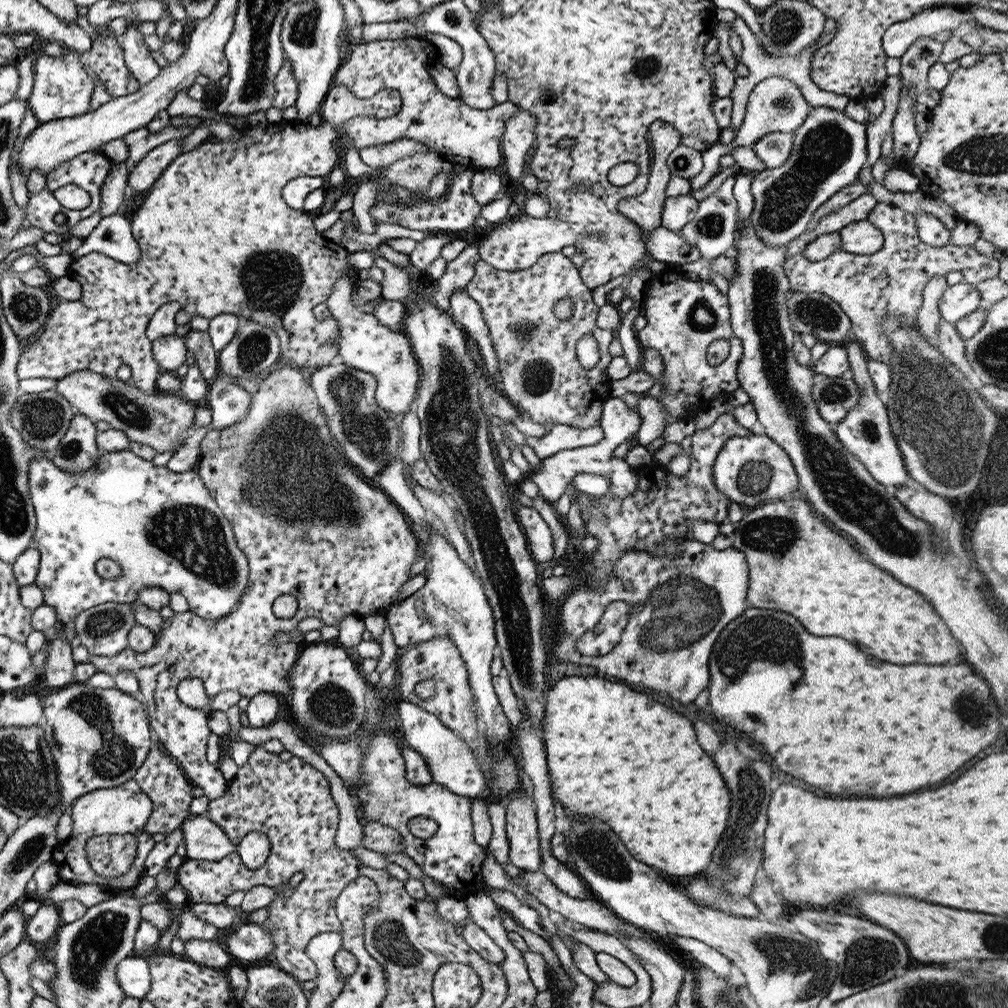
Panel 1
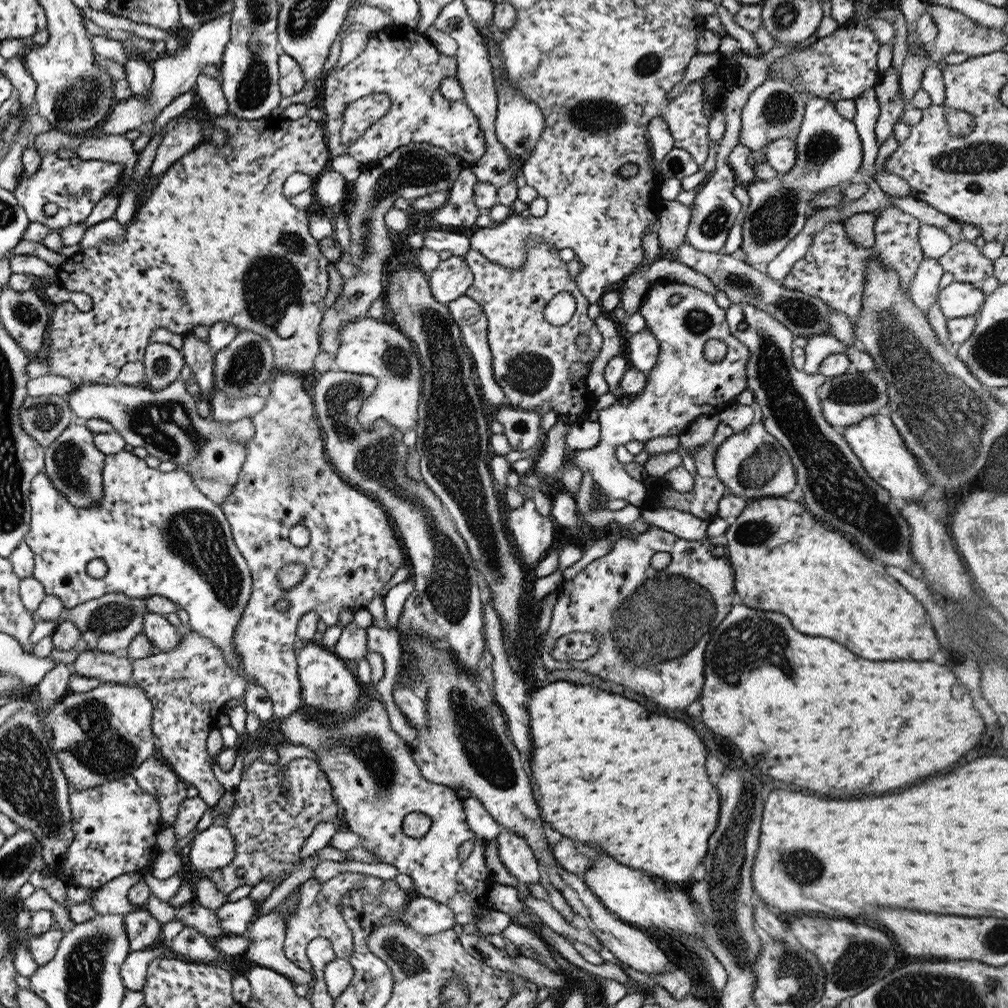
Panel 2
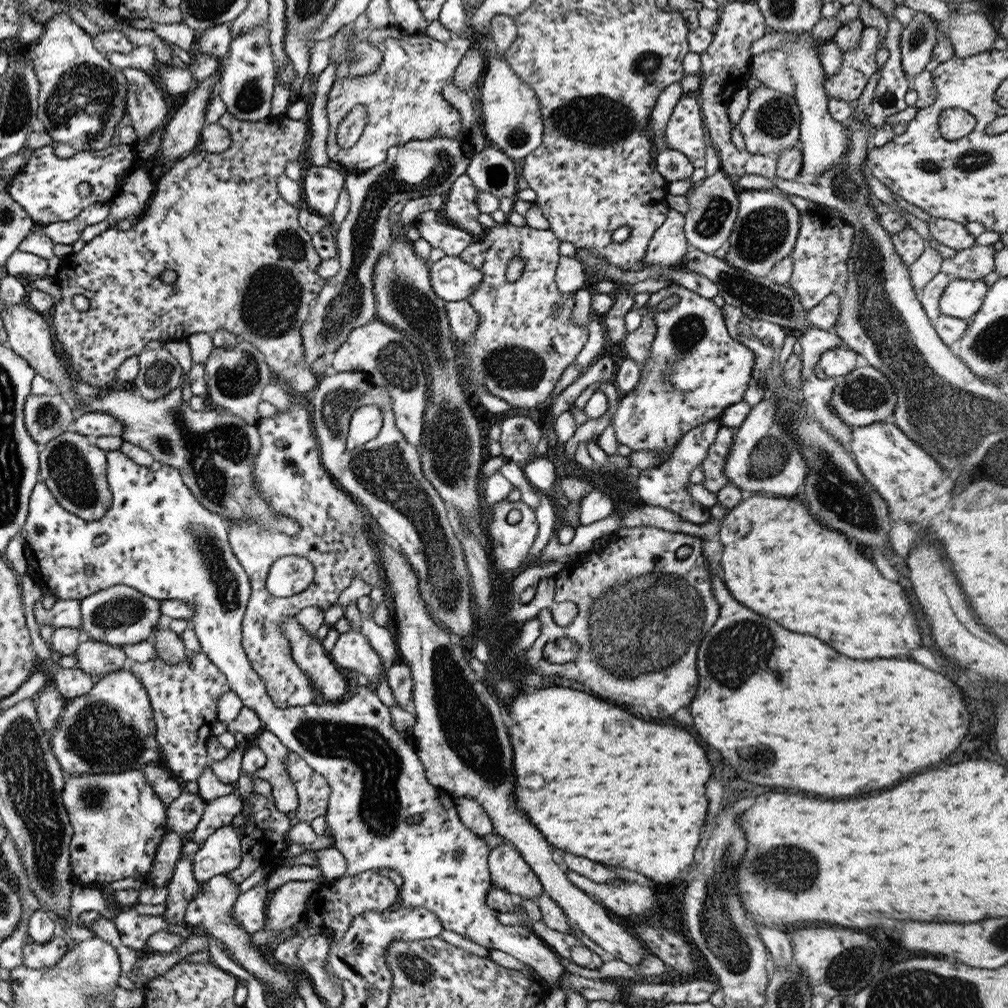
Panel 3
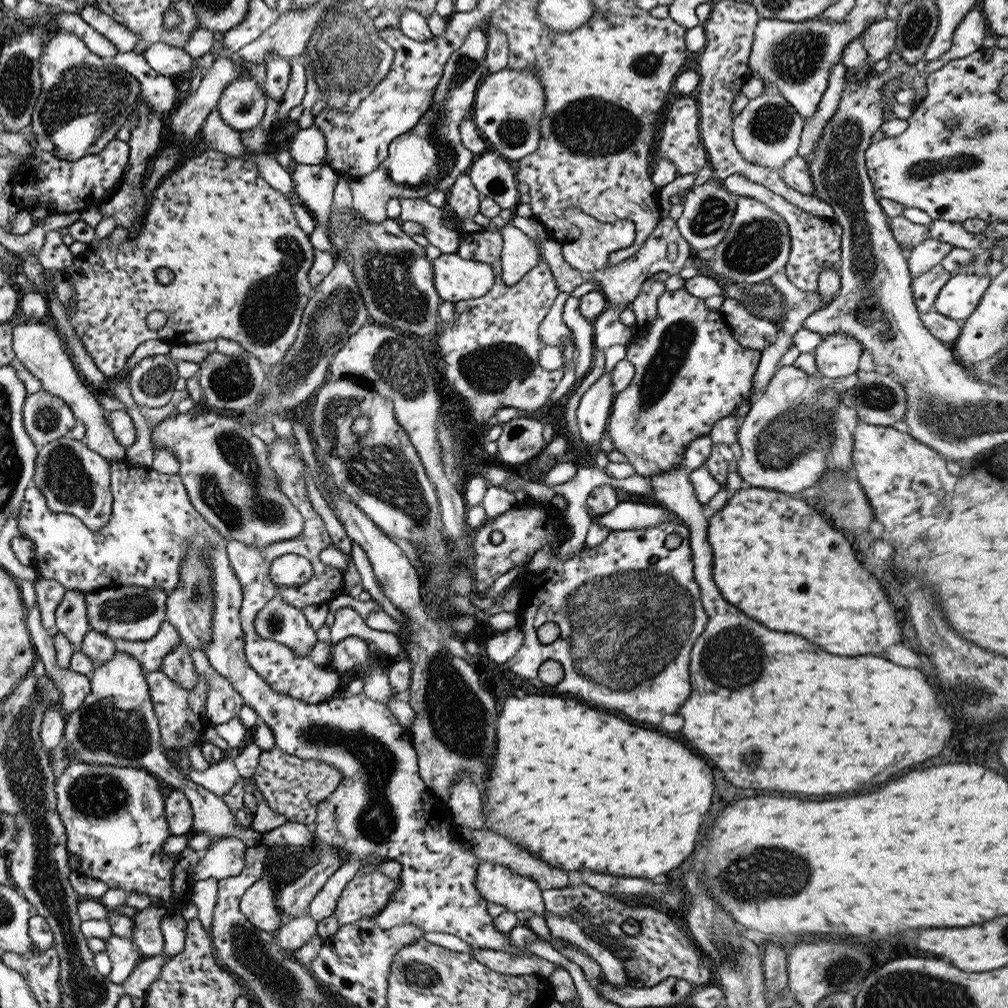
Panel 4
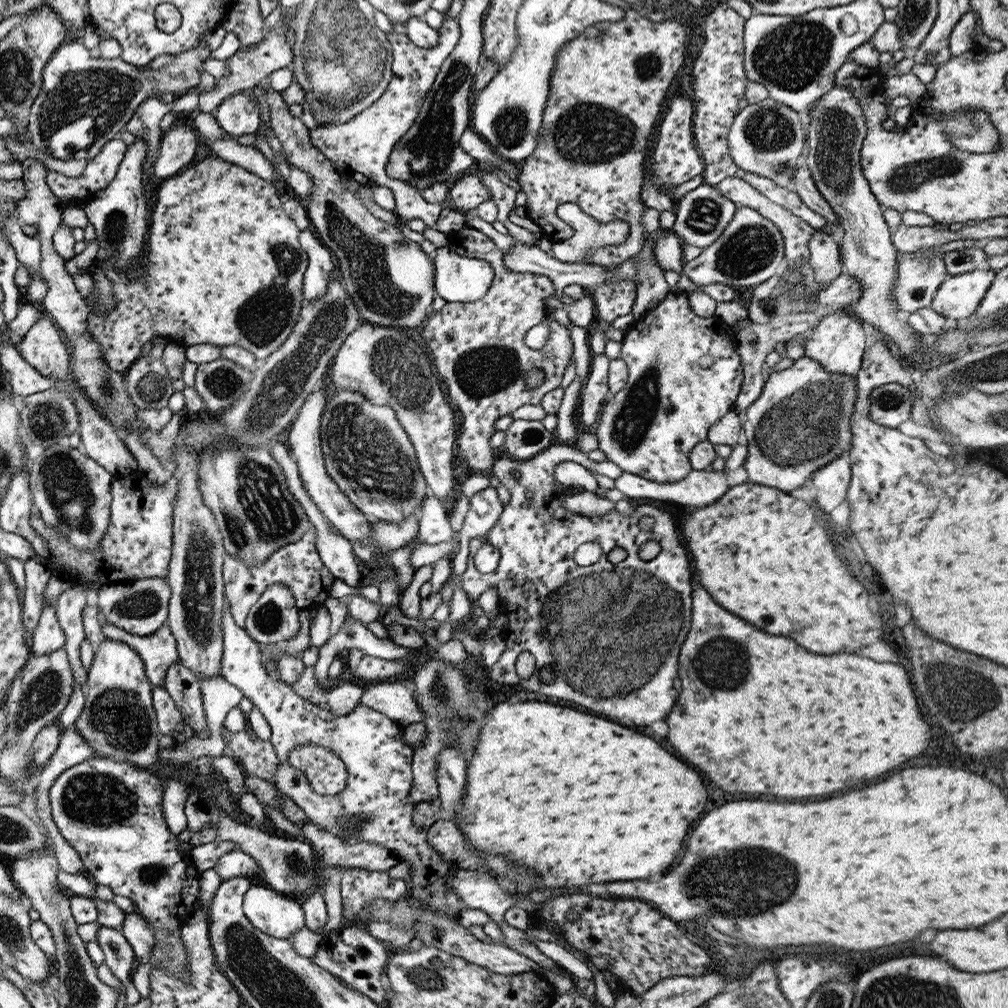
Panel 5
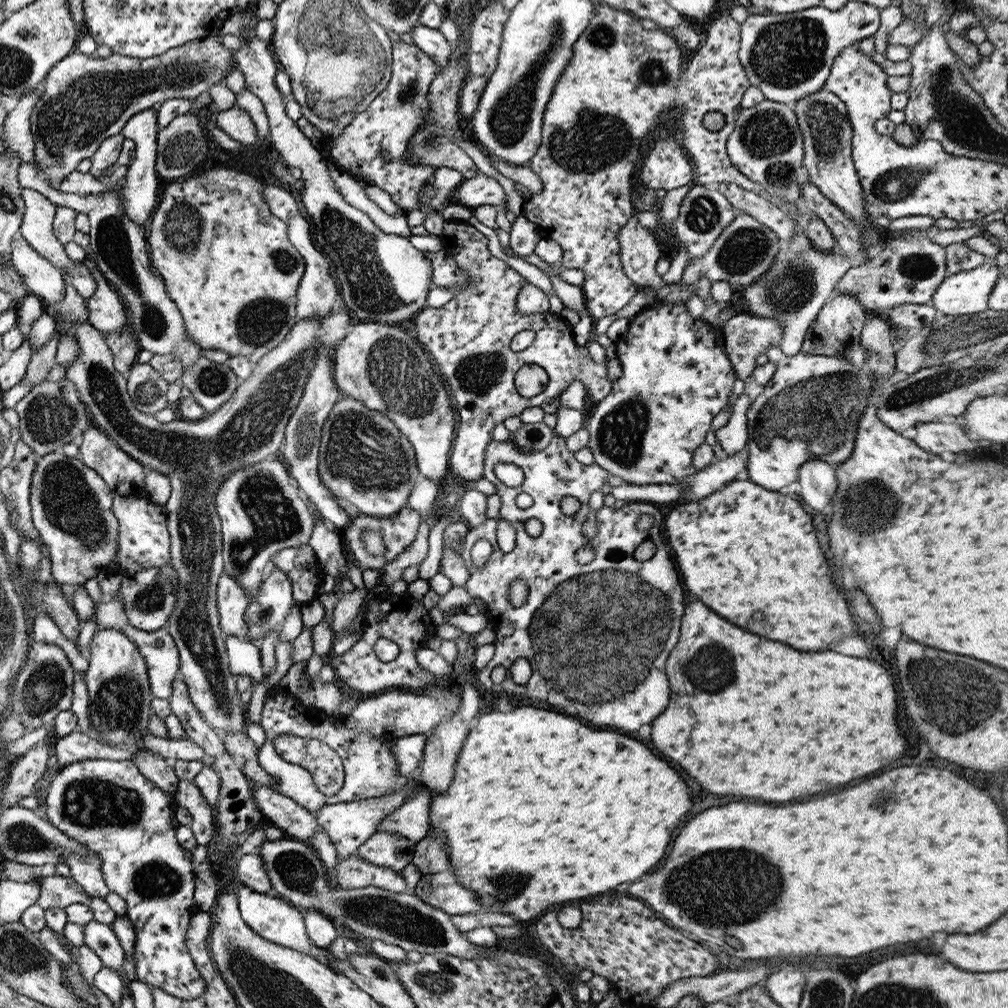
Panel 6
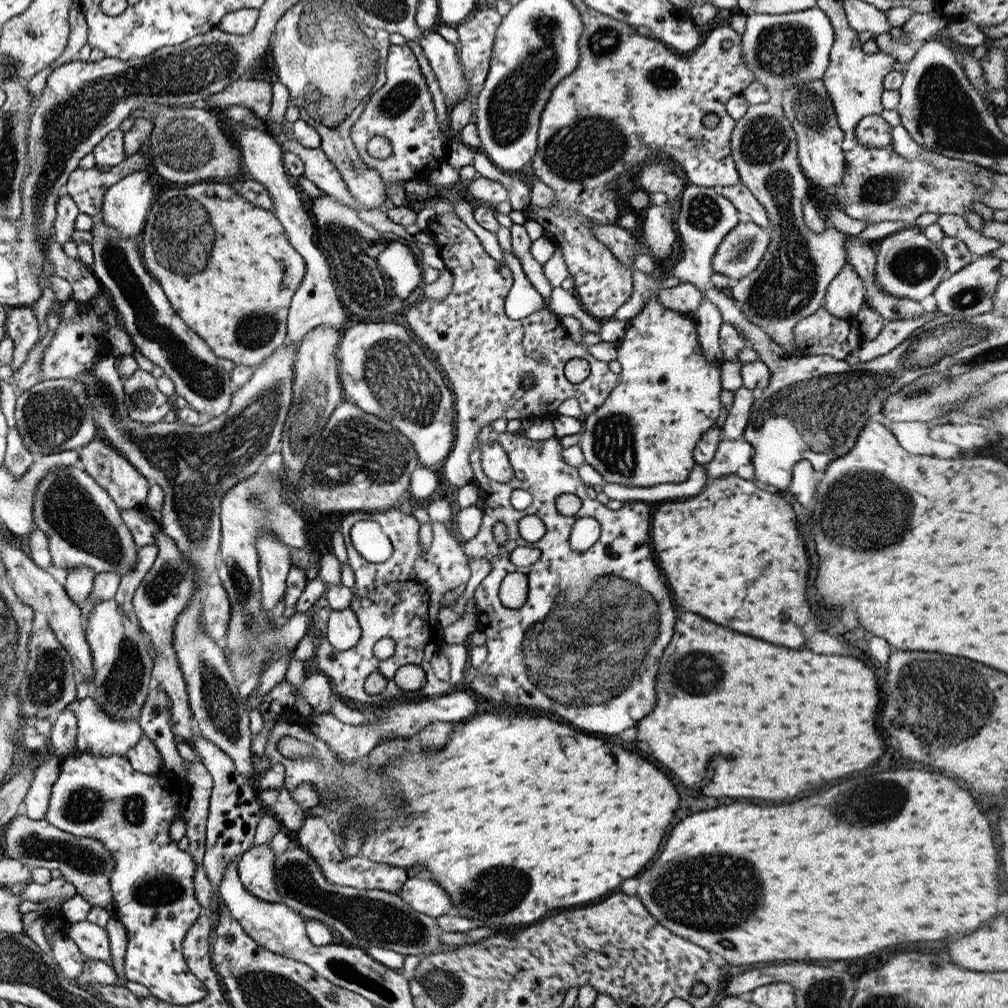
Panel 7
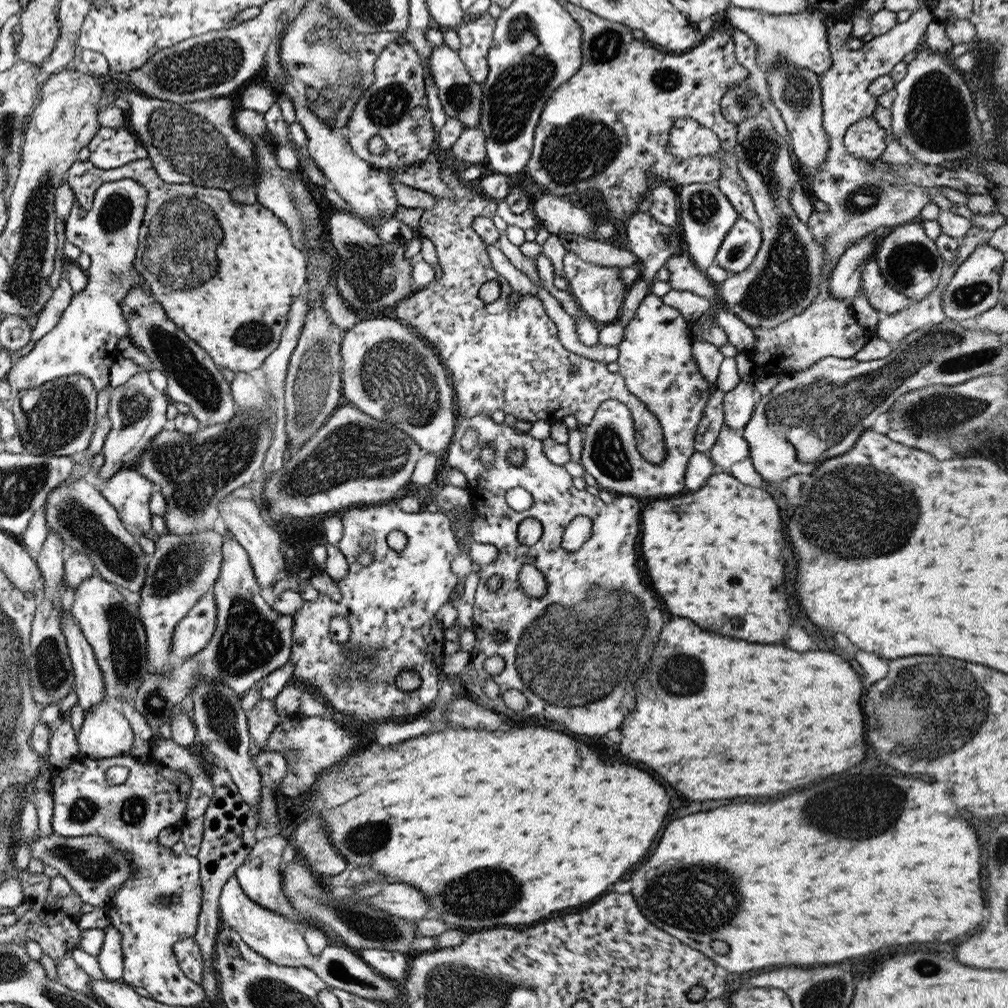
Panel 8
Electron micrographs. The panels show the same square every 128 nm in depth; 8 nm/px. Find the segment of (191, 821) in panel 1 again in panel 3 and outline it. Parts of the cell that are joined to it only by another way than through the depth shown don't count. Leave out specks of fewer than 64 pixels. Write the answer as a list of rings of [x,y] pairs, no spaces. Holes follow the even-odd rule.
[[[231,825],[221,826],[210,836],[207,836],[207,839],[198,846],[198,849],[192,855],[192,875],[197,882],[204,885],[206,880],[209,880],[212,876],[224,875],[239,864],[242,857],[239,836],[235,834]]]

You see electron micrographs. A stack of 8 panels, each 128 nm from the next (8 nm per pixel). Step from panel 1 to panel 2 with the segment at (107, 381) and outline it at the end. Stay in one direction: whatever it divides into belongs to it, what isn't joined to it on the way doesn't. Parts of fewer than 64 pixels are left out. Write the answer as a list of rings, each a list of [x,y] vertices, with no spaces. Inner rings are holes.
[[[177,376],[165,388],[152,391],[143,385],[124,385],[112,382],[111,384],[81,383],[74,386],[64,396],[72,414],[77,418],[89,420],[97,418],[105,420],[122,436],[125,444],[132,447],[141,447],[149,456],[155,456],[160,462],[176,462],[179,469],[189,472],[192,483],[209,500],[217,506],[225,500],[237,480],[237,475],[244,461],[246,442],[251,438],[253,425],[248,418],[235,422],[215,422],[210,417],[203,418],[196,411],[197,398],[191,396],[181,377]]]

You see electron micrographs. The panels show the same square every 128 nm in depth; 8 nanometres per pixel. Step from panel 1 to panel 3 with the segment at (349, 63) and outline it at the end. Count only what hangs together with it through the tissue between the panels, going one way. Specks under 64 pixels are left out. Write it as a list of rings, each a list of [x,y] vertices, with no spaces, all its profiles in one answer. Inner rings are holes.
[[[369,30],[365,38],[371,46],[379,50],[381,60],[377,68],[365,76],[355,76],[355,78],[343,78],[333,82],[331,89],[327,92],[325,104],[325,116],[328,122],[328,134],[326,137],[326,152],[330,161],[337,162],[345,171],[352,173],[366,171],[368,168],[379,165],[384,161],[388,149],[395,145],[403,145],[411,140],[427,140],[433,135],[461,141],[462,123],[459,118],[460,113],[454,110],[441,95],[444,85],[451,82],[451,77],[457,69],[461,57],[470,48],[470,39],[458,35],[451,35],[447,42],[433,40],[430,36],[399,36],[393,38],[389,30]],[[353,106],[363,106],[367,114],[367,122],[360,138],[350,148],[343,149],[336,144],[336,126],[347,116],[347,112]]]

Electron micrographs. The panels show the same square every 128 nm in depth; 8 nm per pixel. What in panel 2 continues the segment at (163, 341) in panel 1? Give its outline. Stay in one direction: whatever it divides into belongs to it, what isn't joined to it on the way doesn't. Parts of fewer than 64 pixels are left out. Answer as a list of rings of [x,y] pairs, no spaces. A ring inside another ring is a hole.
[[[148,343],[141,360],[144,366],[141,385],[152,391],[161,390],[176,379],[184,363],[180,350],[163,343]]]

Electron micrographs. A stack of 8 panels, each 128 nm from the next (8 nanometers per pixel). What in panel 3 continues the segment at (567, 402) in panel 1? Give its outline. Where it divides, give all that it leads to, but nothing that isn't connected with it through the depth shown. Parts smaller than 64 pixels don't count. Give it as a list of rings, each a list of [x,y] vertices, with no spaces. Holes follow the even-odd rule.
[[[505,224],[486,229],[482,238],[471,240],[458,256],[482,274],[477,288],[466,298],[478,314],[478,325],[470,338],[458,342],[457,360],[461,378],[467,377],[467,382],[472,384],[482,384],[485,390],[491,391],[513,408],[533,408],[545,404],[545,398],[552,392],[561,373],[575,361],[587,340],[587,329],[570,319],[574,293],[560,293],[556,288],[554,278],[560,256],[557,250],[559,243],[549,229]],[[512,256],[522,260],[523,270],[517,280],[509,282],[506,266]]]

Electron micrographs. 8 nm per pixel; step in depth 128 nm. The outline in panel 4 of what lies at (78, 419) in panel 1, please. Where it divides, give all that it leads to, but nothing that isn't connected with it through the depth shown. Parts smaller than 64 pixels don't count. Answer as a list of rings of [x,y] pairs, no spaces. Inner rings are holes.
[[[63,435],[38,447],[31,483],[43,493],[51,512],[73,515],[88,529],[96,531],[106,525],[110,517],[109,467],[108,462],[99,453],[88,449],[82,440]]]

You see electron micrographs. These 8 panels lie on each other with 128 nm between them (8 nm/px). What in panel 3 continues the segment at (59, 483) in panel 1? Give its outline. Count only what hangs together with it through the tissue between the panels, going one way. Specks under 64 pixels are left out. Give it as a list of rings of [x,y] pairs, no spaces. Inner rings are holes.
[[[119,449],[107,452],[106,456],[106,481],[108,484],[108,489],[111,491],[111,504],[109,508],[104,512],[102,517],[99,517],[94,521],[86,521],[65,509],[62,509],[53,498],[53,495],[48,491],[43,481],[37,481],[32,488],[31,494],[28,498],[28,511],[26,514],[26,519],[21,530],[18,532],[18,536],[24,542],[25,547],[25,562],[27,562],[26,574],[44,591],[55,595],[57,599],[60,600],[77,600],[81,601],[83,598],[95,594],[95,592],[100,592],[105,588],[110,588],[114,585],[123,585],[133,588],[136,592],[141,593],[141,595],[147,596],[154,600],[179,600],[186,602],[187,604],[192,604],[193,616],[191,616],[190,627],[193,630],[194,635],[199,643],[200,651],[206,654],[206,657],[215,665],[224,675],[229,686],[229,690],[233,692],[239,700],[241,700],[242,706],[246,706],[255,712],[259,717],[259,720],[265,724],[264,730],[267,730],[278,738],[278,741],[288,748],[288,752],[295,753],[299,758],[302,758],[309,767],[311,767],[315,772],[318,772],[326,780],[329,785],[330,793],[327,801],[327,810],[324,814],[326,822],[326,835],[331,836],[334,839],[333,847],[335,847],[341,854],[345,857],[346,867],[345,872],[341,877],[351,876],[357,874],[361,871],[366,871],[369,869],[377,870],[379,868],[389,868],[395,870],[399,876],[402,878],[402,885],[398,889],[398,902],[395,909],[408,909],[425,907],[427,910],[434,912],[436,919],[439,919],[441,926],[445,930],[452,930],[457,934],[467,936],[472,942],[483,946],[487,951],[500,950],[505,952],[505,954],[510,954],[513,958],[519,960],[526,966],[531,967],[547,984],[549,989],[558,986],[559,977],[564,972],[563,966],[559,963],[557,954],[551,950],[535,933],[533,933],[529,928],[522,926],[519,923],[508,923],[503,924],[498,920],[498,913],[494,911],[491,907],[486,905],[486,896],[490,889],[493,887],[490,883],[490,872],[488,871],[487,861],[490,848],[485,844],[485,841],[481,837],[477,837],[471,830],[467,830],[463,823],[459,820],[455,810],[455,801],[446,792],[441,789],[436,789],[434,786],[429,784],[429,781],[425,778],[424,768],[419,762],[418,756],[415,754],[414,746],[411,742],[411,737],[404,733],[403,731],[397,731],[393,729],[391,725],[391,719],[389,719],[389,711],[387,706],[380,702],[376,694],[372,694],[367,687],[357,688],[355,694],[345,700],[345,702],[340,701],[339,703],[328,703],[322,701],[316,701],[301,706],[290,706],[289,708],[277,708],[267,695],[264,688],[264,683],[258,677],[258,674],[250,667],[248,660],[246,659],[246,654],[242,649],[242,638],[241,638],[241,620],[243,617],[243,612],[250,594],[250,584],[247,578],[247,574],[243,571],[243,568],[239,566],[239,562],[233,556],[230,550],[228,538],[227,538],[227,526],[224,520],[216,515],[214,512],[209,512],[207,508],[203,508],[202,504],[191,494],[191,491],[183,484],[182,478],[180,477],[180,472],[171,468],[167,465],[161,465],[158,470],[149,470],[149,467],[142,467],[135,464],[134,460],[131,460],[128,456],[125,456]],[[87,568],[91,568],[91,573],[87,573]],[[415,815],[421,817],[421,822],[416,822],[415,824],[410,824],[410,818]],[[455,850],[459,850],[461,855],[455,857],[453,853]]]

